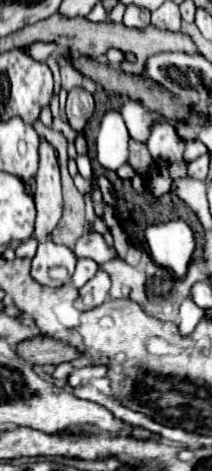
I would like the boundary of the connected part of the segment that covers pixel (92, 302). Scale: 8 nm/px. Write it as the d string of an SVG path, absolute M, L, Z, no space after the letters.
M99 270L83 288L79 288L79 298L77 298L77 308L79 310L89 310L99 304L103 304L109 298L109 288L111 280L109 276Z

